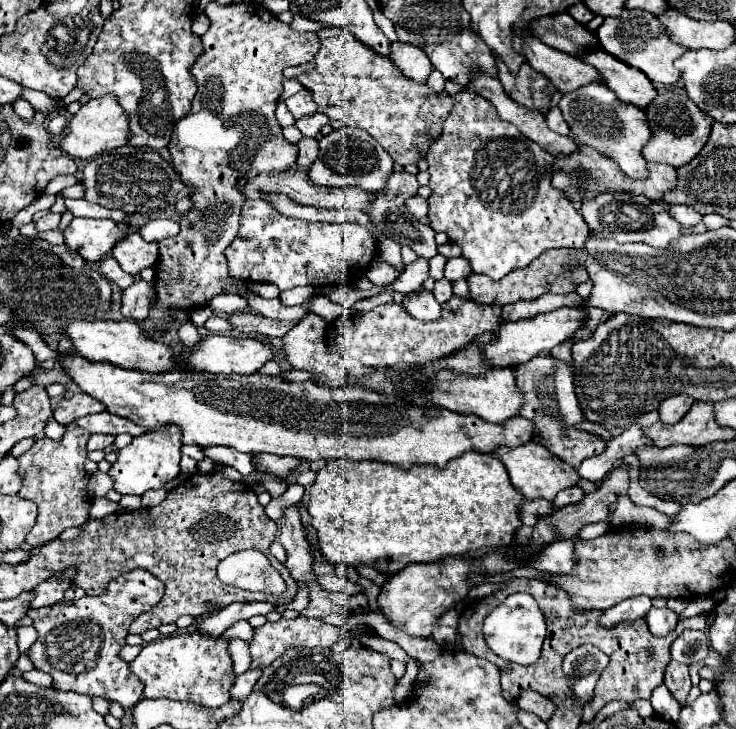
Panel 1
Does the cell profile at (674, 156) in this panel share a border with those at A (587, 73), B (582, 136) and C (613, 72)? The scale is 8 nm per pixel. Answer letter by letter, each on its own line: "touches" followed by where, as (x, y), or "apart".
A: apart
B: touches (650, 136)
C: touches (651, 101)

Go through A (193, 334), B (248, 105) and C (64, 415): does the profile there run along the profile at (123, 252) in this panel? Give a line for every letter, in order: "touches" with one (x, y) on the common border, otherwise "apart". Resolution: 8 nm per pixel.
A: apart
B: touches (158, 254)
C: apart

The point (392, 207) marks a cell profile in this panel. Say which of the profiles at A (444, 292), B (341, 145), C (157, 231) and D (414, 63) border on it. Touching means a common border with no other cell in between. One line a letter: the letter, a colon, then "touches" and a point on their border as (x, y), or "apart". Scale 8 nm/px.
A: apart
B: touches (385, 185)
C: apart
D: apart

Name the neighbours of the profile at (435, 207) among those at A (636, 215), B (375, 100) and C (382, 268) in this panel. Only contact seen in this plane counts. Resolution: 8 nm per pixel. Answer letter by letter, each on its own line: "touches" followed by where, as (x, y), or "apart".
A: touches (585, 222)
B: touches (450, 110)
C: apart

